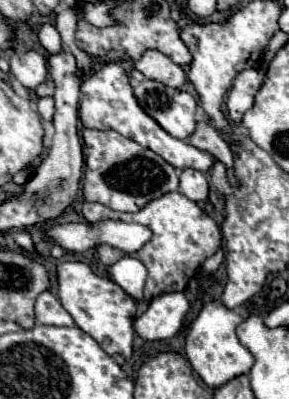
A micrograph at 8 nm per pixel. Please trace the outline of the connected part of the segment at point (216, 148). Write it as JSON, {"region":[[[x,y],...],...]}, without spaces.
{"region":[[[200,121],[196,125],[196,131],[190,135],[190,145],[194,145],[200,151],[210,153],[214,159],[222,161],[230,171],[232,171],[232,151],[228,147],[228,143],[220,137],[220,133],[206,121]]]}

